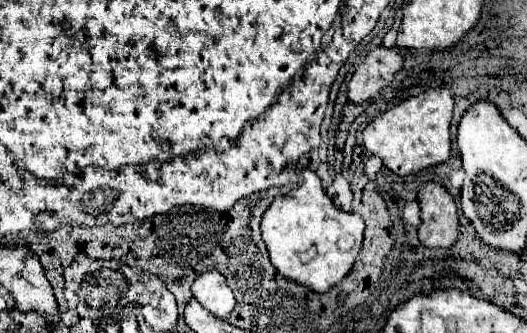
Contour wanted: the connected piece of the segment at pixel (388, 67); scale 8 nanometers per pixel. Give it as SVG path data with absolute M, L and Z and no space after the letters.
M375 47L359 63L353 79L349 81L349 99L353 103L363 103L371 99L379 89L387 87L395 73L403 65L403 55L397 49Z

